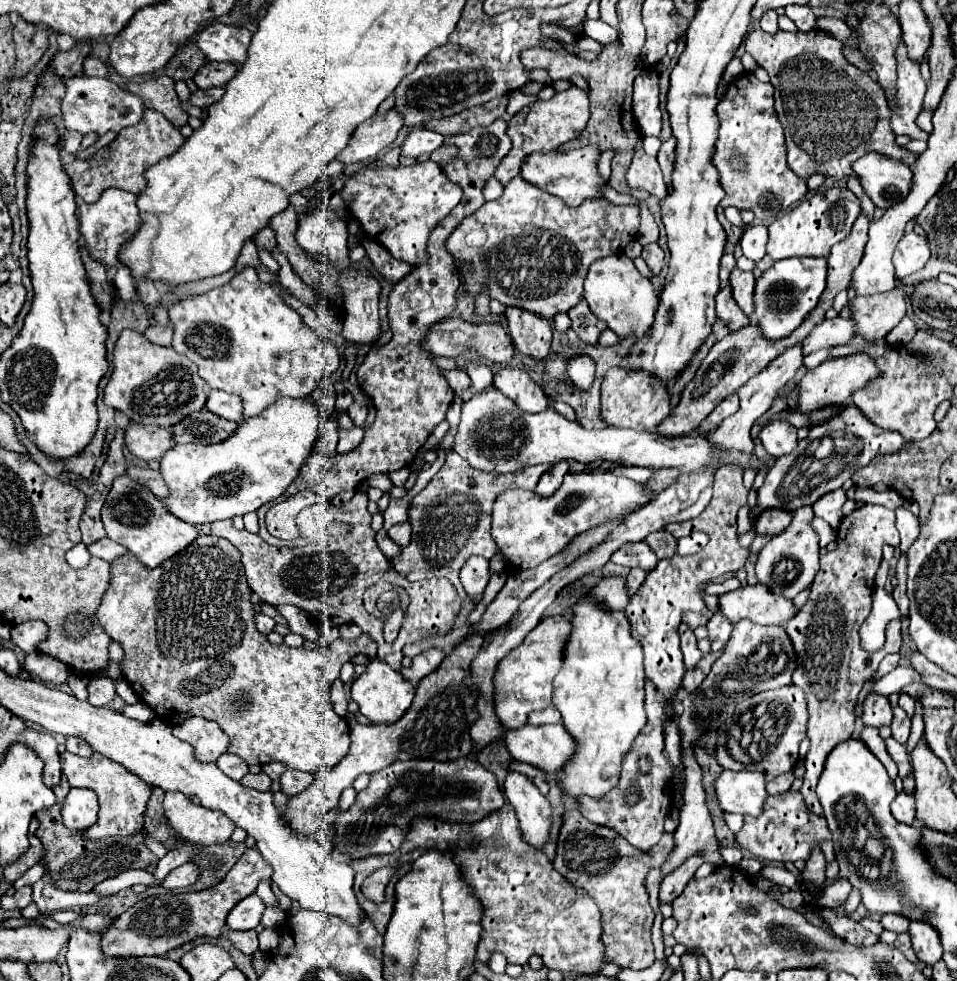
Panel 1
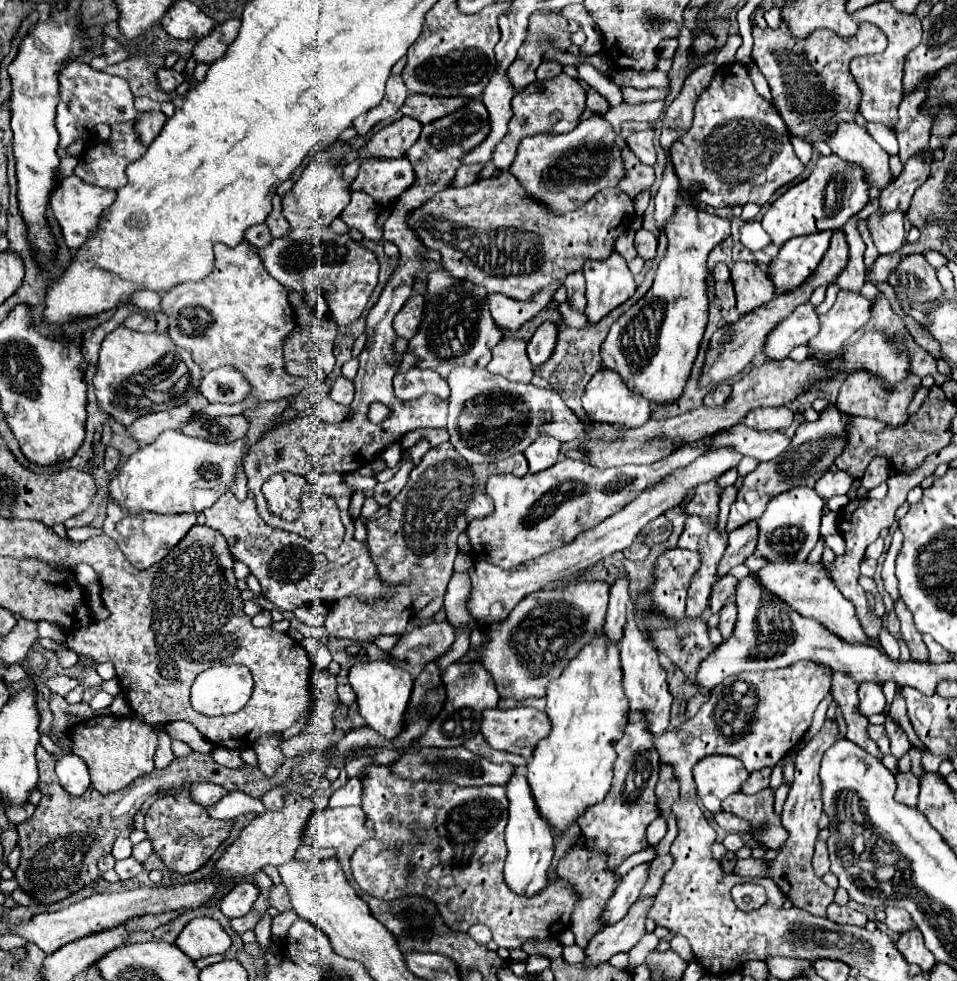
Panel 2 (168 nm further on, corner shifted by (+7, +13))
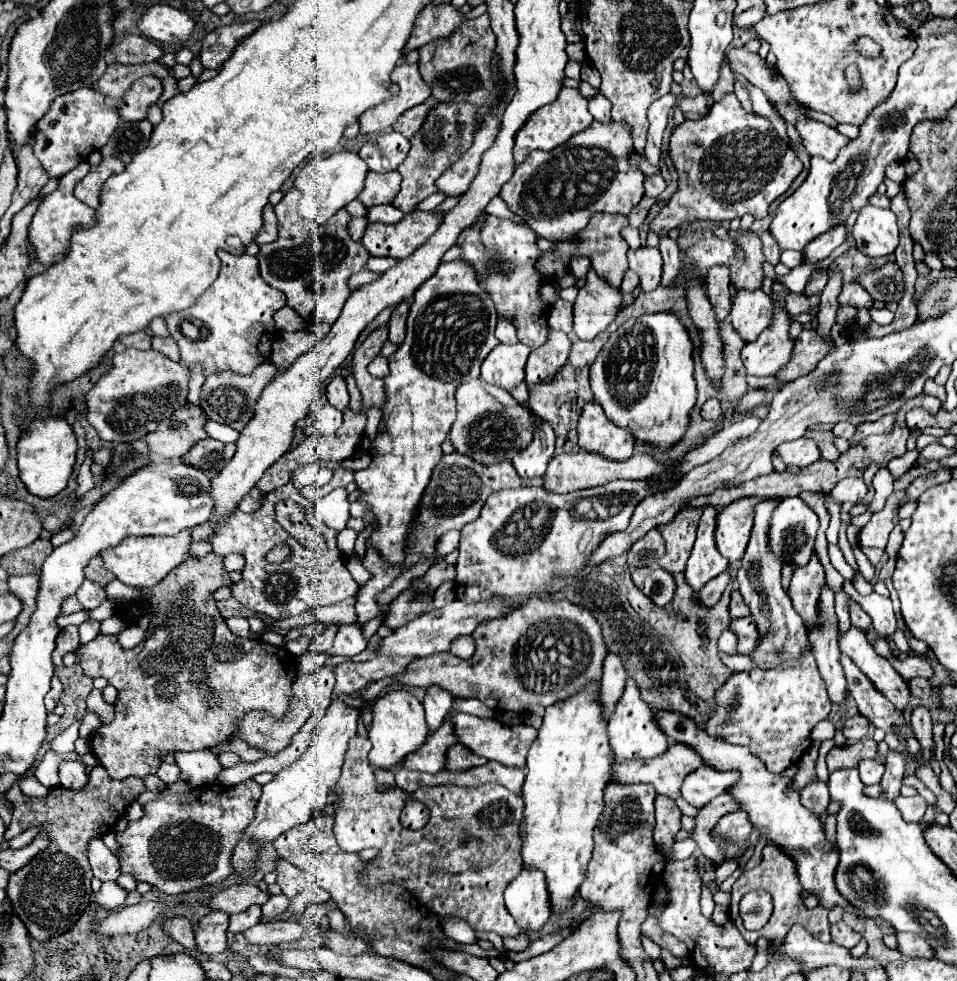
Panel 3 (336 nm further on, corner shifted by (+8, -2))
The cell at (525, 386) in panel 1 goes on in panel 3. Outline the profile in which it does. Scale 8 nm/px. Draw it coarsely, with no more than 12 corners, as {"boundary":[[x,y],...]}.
{"boundary":[[496,347],[482,379],[512,391],[524,381],[530,349]]}

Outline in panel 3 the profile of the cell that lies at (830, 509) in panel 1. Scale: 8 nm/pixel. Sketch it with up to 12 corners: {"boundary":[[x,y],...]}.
{"boundary":[[848,477],[834,485],[828,499],[856,503],[868,489],[860,477]]}

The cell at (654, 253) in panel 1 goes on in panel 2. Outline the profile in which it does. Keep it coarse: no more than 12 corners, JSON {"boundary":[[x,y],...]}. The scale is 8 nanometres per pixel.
{"boundary":[[649,230],[635,234],[635,248],[643,260],[657,256],[657,236]]}

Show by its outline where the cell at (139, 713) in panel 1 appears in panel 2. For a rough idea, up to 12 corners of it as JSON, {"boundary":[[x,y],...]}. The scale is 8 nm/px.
{"boundary":[[99,690],[89,700],[91,710],[105,710],[113,700],[111,694]]}

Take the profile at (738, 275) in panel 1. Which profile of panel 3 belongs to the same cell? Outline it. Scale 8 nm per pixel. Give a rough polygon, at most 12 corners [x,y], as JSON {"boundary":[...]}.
{"boundary":[[738,291],[730,323],[744,341],[772,321],[770,297]]}

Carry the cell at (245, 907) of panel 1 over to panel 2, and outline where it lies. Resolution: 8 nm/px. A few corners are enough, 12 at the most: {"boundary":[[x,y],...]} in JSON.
{"boundary":[[239,882],[223,896],[219,908],[227,918],[245,916],[259,888]]}

